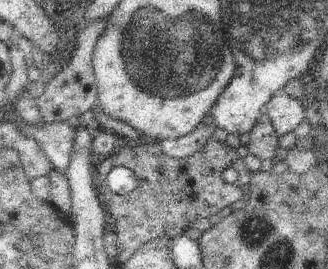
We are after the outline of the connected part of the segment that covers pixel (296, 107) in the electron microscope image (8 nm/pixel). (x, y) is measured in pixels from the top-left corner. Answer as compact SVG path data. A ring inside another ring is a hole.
M280 93L265 105L262 113L270 118L271 124L279 136L293 132L302 123L308 102L294 100L290 96Z

